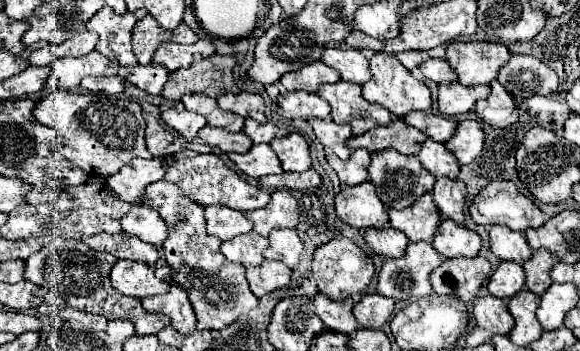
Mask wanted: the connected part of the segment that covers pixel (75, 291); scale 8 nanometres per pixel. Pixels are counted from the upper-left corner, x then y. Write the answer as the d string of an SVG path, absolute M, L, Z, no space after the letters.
M56 237L50 245L42 247L34 255L26 259L26 279L54 291L60 295L72 309L104 315L106 319L126 319L136 327L136 335L156 335L162 331L170 319L158 313L146 313L140 305L140 299L126 297L118 293L110 283L110 269L114 265L114 257L110 253L98 253L84 245L82 241Z

